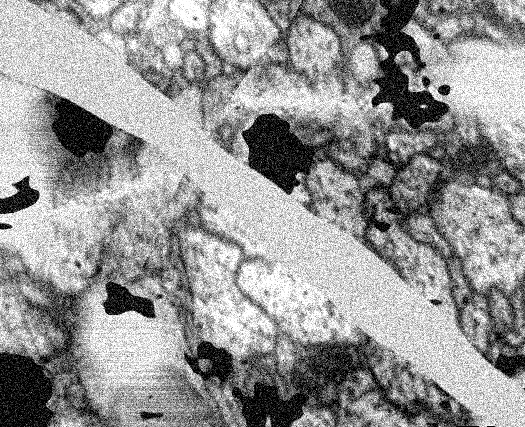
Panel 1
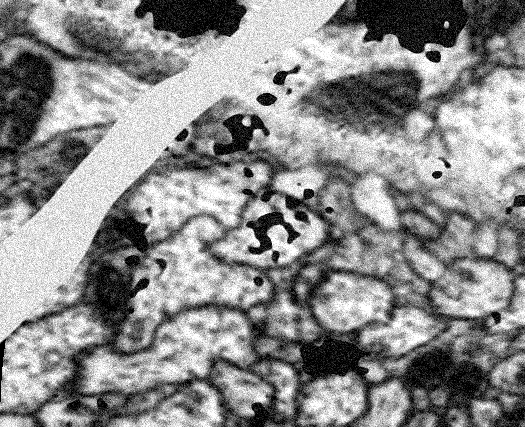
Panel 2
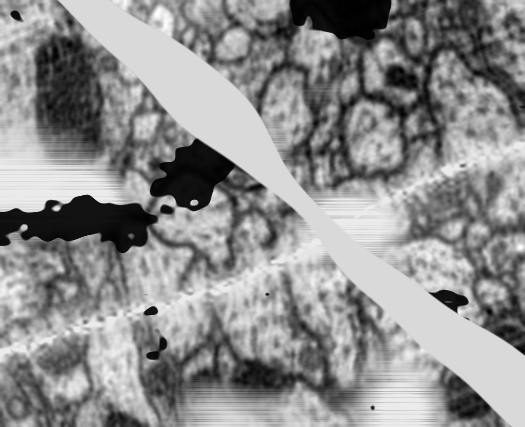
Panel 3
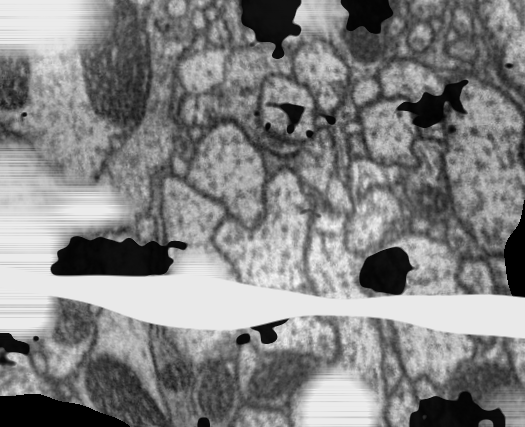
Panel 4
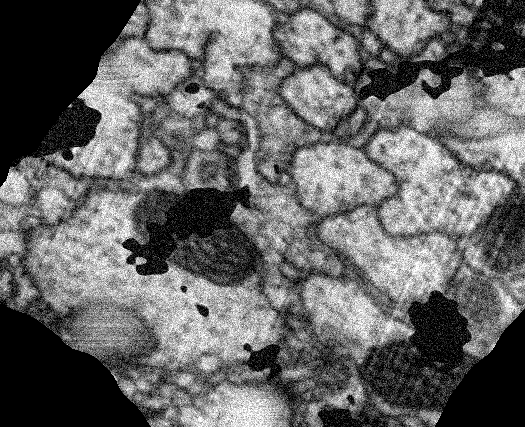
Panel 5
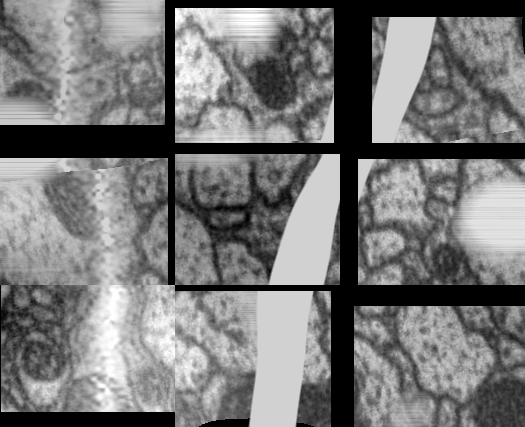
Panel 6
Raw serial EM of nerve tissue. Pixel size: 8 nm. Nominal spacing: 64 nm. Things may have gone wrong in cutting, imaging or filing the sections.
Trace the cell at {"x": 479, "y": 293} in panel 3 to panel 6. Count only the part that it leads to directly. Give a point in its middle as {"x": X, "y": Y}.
{"x": 478, "y": 316}

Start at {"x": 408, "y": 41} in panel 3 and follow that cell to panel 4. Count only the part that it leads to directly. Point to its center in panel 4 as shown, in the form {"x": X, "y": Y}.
{"x": 421, "y": 37}

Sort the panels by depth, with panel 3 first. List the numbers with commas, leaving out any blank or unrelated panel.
3, 2, 4, 1, 5, 6

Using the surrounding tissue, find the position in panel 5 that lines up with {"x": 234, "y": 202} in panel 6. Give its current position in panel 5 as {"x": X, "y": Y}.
{"x": 347, "y": 111}

